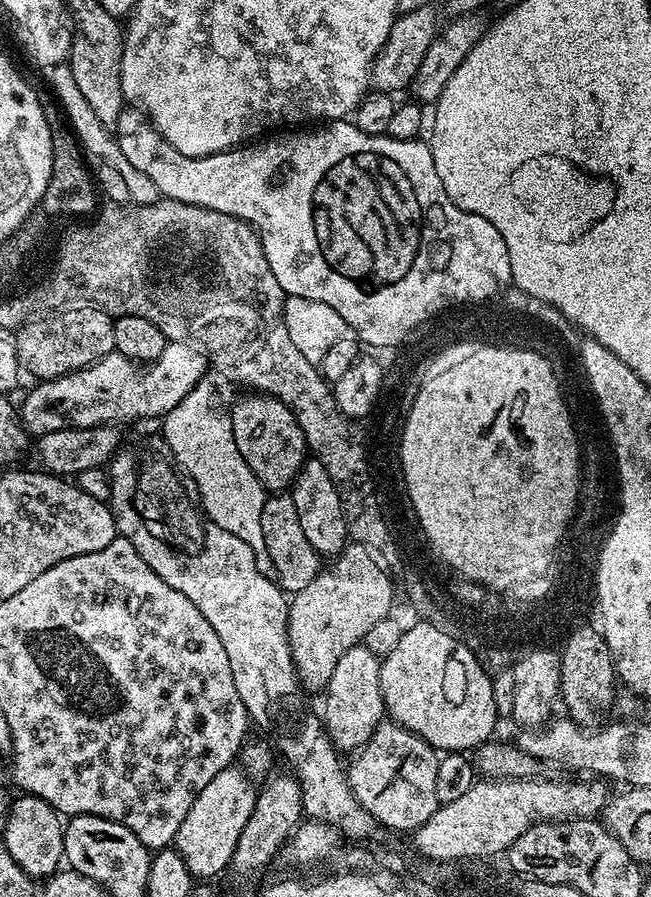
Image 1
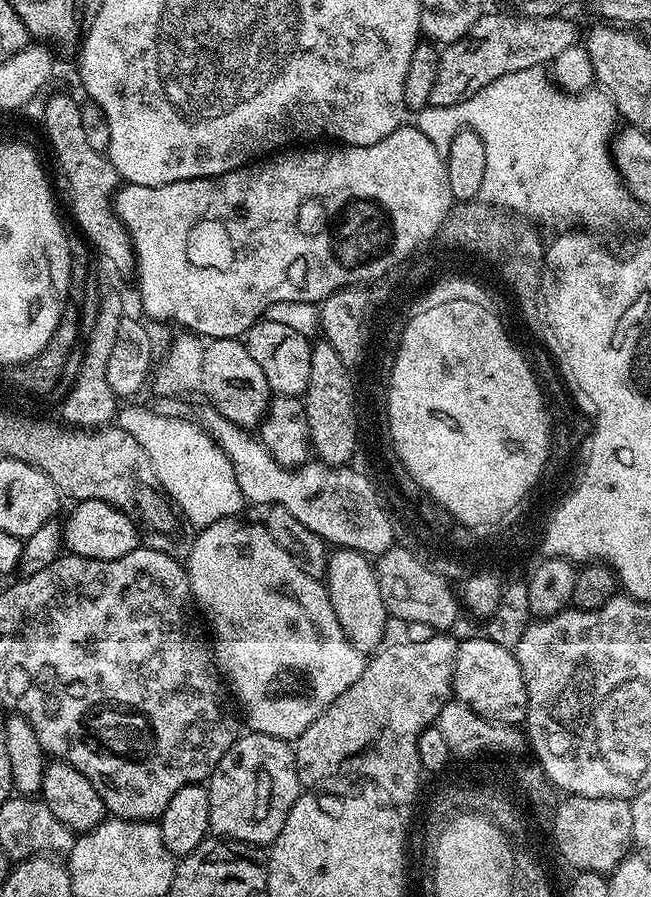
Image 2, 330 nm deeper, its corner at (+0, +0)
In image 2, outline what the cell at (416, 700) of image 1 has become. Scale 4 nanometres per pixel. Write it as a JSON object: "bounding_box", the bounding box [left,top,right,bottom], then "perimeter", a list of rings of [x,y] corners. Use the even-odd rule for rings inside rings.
{"bounding_box":[452,634,528,726],"perimeter":[[[484,634],[472,636],[469,640],[461,639],[456,645],[456,662],[452,674],[452,696],[468,704],[482,718],[495,720],[498,724],[520,726],[528,718],[528,699],[526,698],[526,682],[522,678],[522,666],[518,666],[516,653],[511,648],[500,646],[488,640]]]}

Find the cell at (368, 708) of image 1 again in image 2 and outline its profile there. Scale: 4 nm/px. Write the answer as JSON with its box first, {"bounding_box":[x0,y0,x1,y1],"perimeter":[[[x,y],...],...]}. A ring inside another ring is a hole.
{"bounding_box":[326,548,390,654],"perimeter":[[[336,548],[328,553],[328,571],[326,573],[326,587],[330,606],[334,606],[334,614],[346,634],[346,638],[359,652],[372,654],[385,643],[384,631],[390,625],[390,617],[386,610],[386,602],[382,602],[382,590],[378,590],[378,578],[373,561],[363,552],[356,552],[353,548]]]}

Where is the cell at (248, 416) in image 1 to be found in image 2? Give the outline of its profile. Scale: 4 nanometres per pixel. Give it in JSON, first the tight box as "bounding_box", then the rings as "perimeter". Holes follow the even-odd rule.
{"bounding_box":[198,339,270,430],"perimeter":[[[239,339],[208,340],[204,350],[198,388],[204,391],[208,399],[205,401],[234,426],[245,430],[255,429],[263,420],[270,401],[266,374],[262,374],[258,362],[250,358],[250,350]]]}

